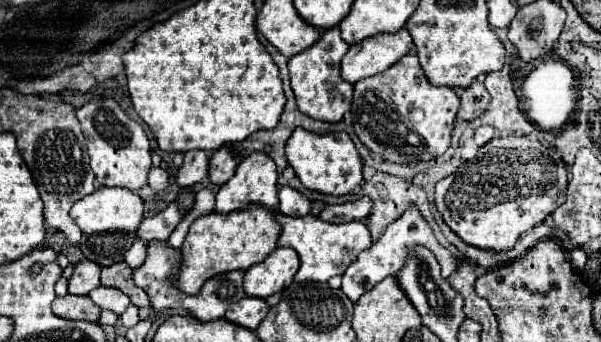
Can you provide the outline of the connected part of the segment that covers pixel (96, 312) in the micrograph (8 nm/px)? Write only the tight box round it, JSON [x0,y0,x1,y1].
[52,294,100,322]

